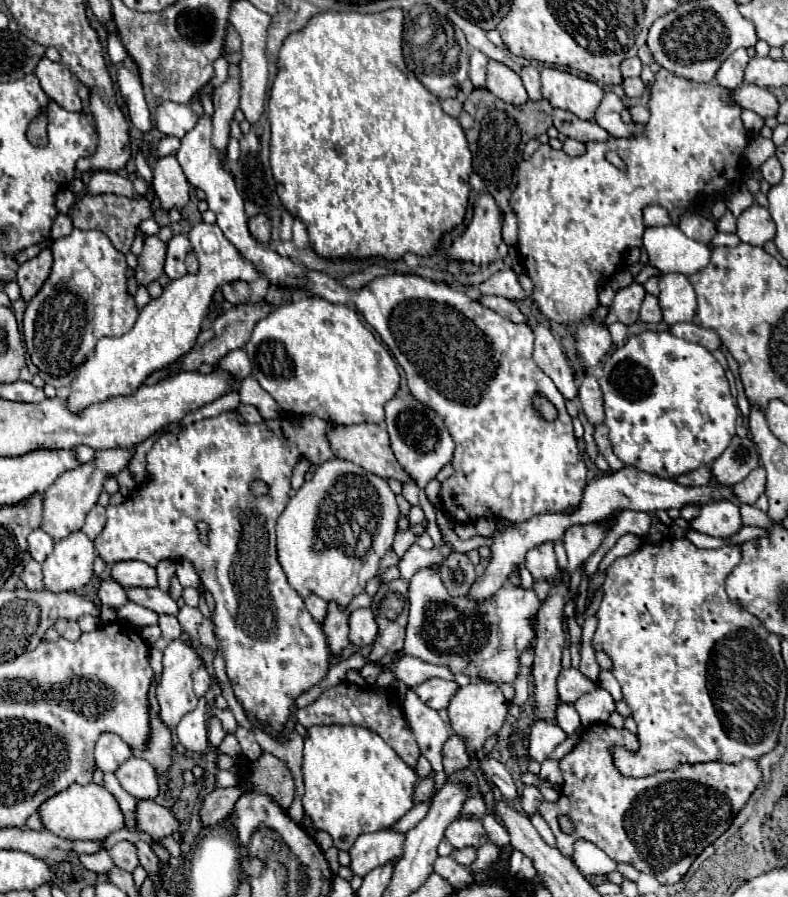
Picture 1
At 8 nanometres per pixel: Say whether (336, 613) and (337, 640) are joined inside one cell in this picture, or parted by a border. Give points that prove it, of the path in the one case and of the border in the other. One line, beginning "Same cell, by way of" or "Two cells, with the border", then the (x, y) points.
Same cell, by way of (335, 635)

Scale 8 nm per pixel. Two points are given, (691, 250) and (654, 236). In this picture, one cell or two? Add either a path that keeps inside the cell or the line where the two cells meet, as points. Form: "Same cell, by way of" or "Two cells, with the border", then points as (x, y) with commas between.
Same cell, by way of (676, 241)

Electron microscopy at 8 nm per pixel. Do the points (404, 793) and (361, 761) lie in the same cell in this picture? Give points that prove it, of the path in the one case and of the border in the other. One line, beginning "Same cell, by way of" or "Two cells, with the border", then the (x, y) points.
Same cell, by way of (380, 785)

